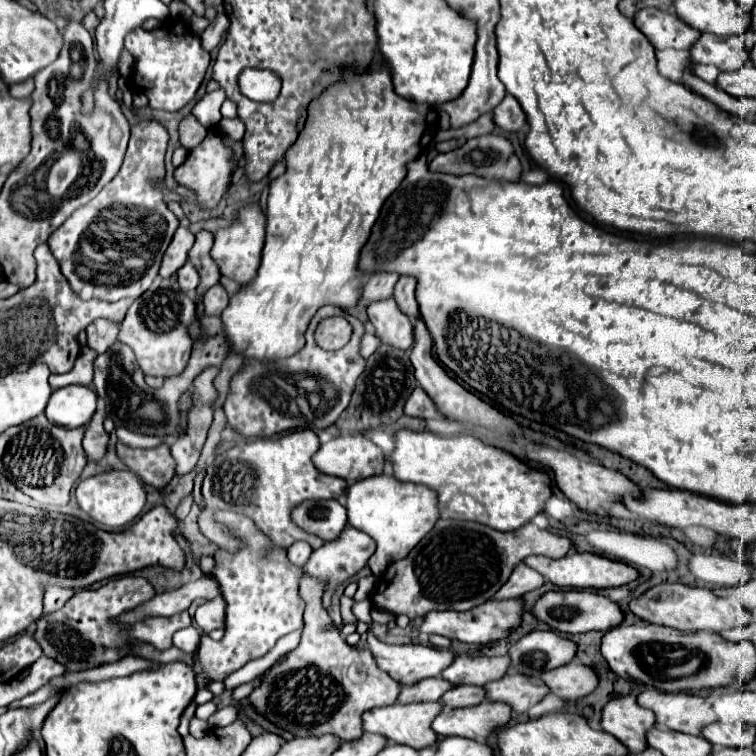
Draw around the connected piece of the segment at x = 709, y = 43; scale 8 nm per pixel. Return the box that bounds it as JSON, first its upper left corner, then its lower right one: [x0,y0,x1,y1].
[689,32,749,72]

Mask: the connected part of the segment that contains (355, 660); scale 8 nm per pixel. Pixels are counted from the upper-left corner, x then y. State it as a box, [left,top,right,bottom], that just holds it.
[249,576,401,740]

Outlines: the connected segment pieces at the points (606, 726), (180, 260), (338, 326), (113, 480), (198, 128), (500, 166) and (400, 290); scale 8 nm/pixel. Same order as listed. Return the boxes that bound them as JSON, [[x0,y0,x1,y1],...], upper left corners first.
[[601,696,655,754],[159,226,195,278],[315,318,351,350],[75,470,147,530],[178,114,207,151],[429,134,521,180],[395,276,419,318]]

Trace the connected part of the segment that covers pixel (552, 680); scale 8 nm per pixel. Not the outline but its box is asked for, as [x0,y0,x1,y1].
[541,660,597,702]

